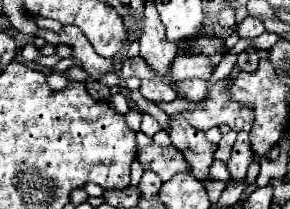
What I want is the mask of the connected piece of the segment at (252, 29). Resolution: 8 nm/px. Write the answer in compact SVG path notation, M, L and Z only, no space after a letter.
M245 17L239 25L237 25L237 31L239 31L239 37L259 37L261 33L265 33L265 25L261 19L257 17Z

